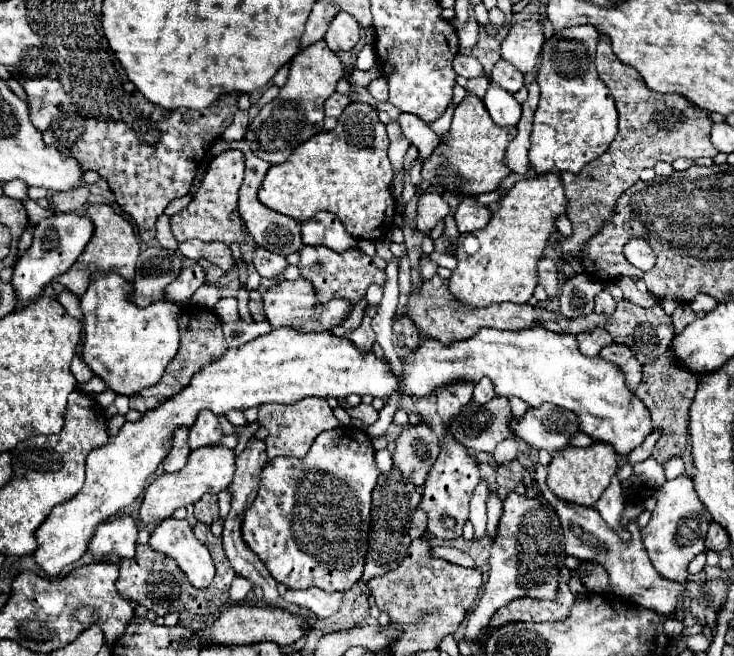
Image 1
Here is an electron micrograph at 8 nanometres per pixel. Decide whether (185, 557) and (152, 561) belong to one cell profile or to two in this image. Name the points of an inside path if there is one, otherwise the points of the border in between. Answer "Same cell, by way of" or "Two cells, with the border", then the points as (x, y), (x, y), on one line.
Two cells, with the border (147, 544), (153, 550), (173, 558), (192, 584)

